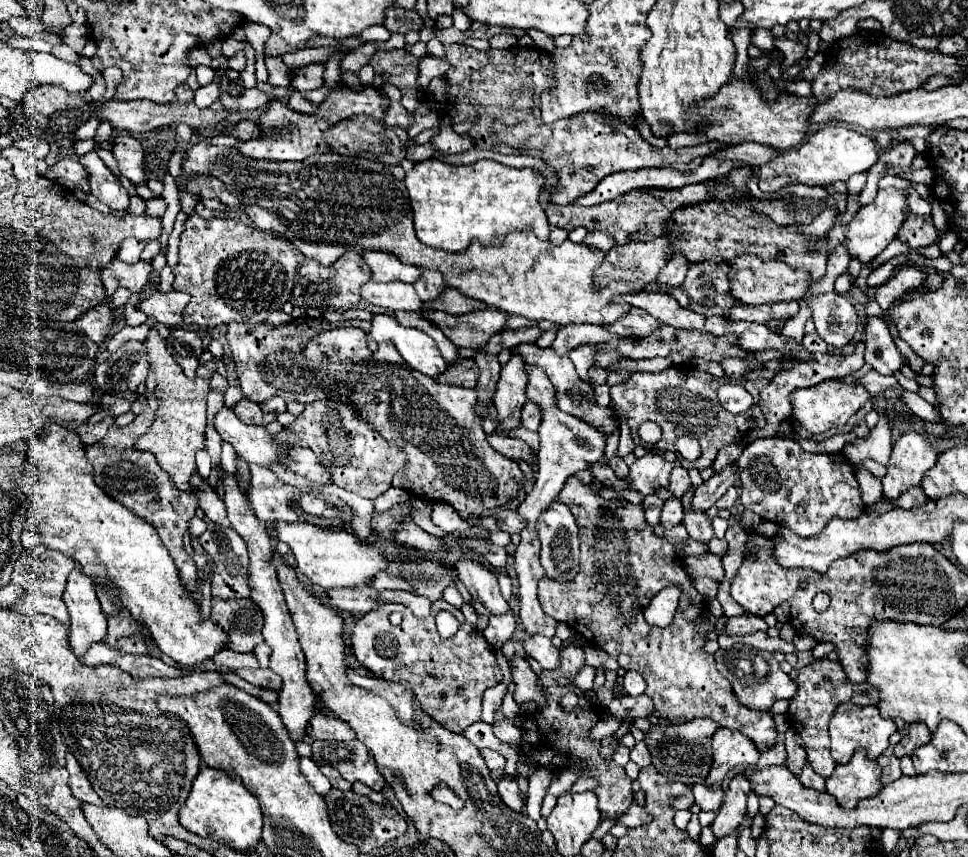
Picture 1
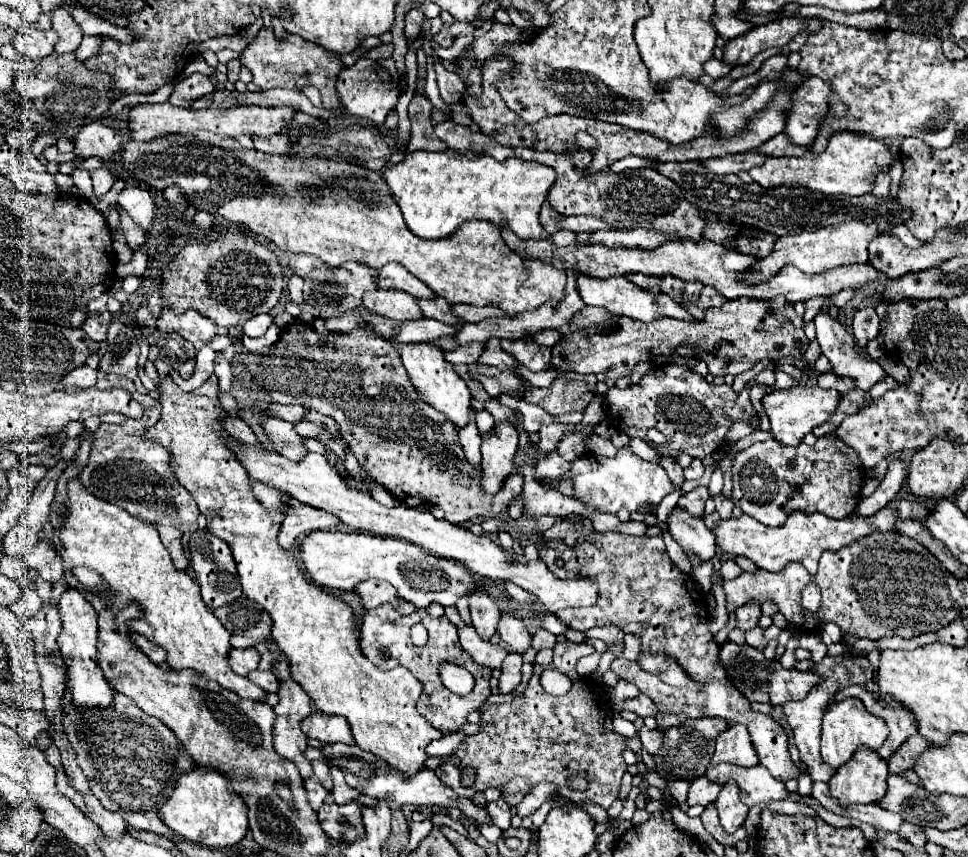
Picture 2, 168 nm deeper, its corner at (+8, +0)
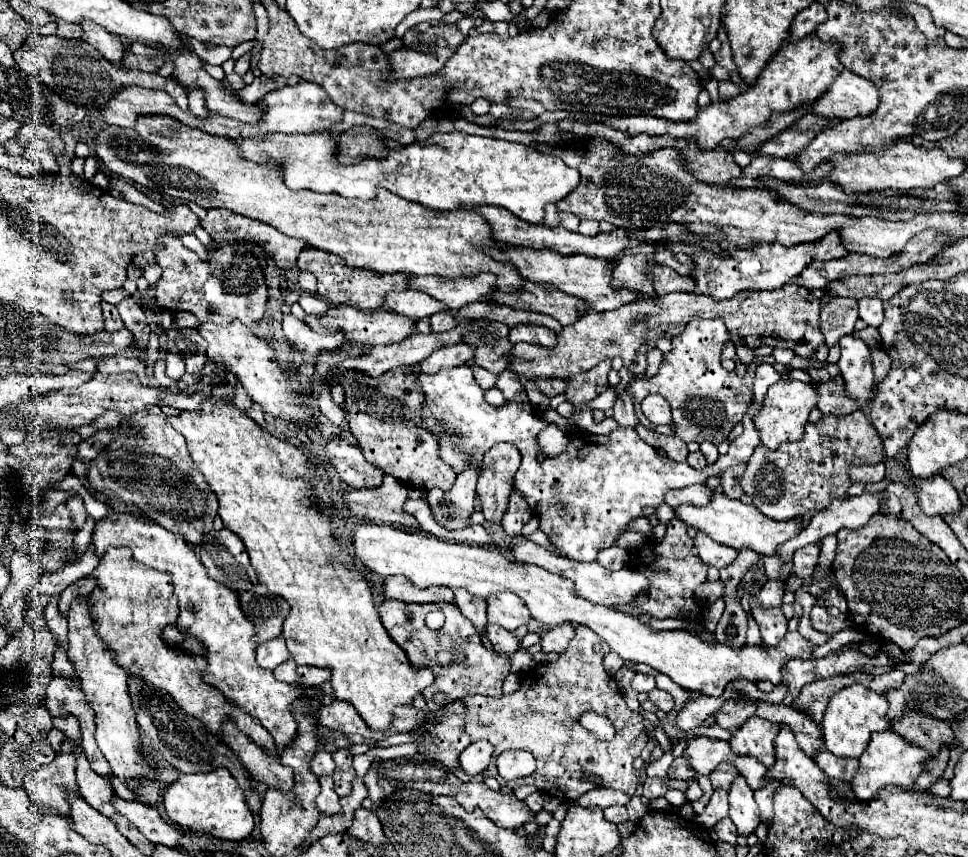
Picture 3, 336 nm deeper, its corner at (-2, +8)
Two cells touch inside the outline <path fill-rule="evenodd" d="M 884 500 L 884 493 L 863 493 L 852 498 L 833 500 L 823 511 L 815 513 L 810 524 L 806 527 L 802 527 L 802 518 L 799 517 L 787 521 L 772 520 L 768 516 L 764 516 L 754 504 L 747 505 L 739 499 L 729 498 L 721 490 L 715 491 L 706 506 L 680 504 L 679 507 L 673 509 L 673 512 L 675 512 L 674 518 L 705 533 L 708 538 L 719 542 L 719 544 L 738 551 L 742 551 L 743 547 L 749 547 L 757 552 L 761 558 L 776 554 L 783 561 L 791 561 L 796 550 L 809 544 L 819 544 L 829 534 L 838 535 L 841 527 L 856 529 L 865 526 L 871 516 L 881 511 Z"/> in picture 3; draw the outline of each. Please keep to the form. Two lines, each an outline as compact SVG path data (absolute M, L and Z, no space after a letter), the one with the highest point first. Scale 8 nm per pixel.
M721 490L715 491L706 506L680 504L679 507L673 509L673 512L675 512L674 518L705 533L711 540L738 551L742 551L743 547L749 547L761 558L774 556L778 552L779 544L787 543L787 540L794 539L794 536L798 536L799 532L802 532L802 518L787 521L772 520L768 516L764 516L754 504L747 505L739 499L729 498Z
M863 493L860 496L848 497L844 499L836 499L830 502L827 508L823 511L815 513L810 520L810 524L806 527L802 527L802 532L799 532L798 536L794 536L794 539L787 540L787 543L779 544L777 556L783 561L791 561L796 550L804 548L809 544L816 544L823 541L829 534L838 535L841 527L856 529L865 526L870 520L871 516L880 512L882 509L882 503L885 500L884 493L869 494Z

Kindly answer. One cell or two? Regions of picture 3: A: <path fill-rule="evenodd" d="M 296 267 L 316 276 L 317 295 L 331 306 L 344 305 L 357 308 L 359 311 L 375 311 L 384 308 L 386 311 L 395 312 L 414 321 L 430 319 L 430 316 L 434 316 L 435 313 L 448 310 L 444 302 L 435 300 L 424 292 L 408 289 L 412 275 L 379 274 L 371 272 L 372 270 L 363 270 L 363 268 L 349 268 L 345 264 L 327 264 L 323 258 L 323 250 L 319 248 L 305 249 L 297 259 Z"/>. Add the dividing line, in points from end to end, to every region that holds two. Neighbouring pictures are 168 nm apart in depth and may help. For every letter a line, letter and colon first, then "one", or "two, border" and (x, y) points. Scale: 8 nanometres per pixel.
A: two, border (408, 289), (389, 291), (384, 297), (383, 307)

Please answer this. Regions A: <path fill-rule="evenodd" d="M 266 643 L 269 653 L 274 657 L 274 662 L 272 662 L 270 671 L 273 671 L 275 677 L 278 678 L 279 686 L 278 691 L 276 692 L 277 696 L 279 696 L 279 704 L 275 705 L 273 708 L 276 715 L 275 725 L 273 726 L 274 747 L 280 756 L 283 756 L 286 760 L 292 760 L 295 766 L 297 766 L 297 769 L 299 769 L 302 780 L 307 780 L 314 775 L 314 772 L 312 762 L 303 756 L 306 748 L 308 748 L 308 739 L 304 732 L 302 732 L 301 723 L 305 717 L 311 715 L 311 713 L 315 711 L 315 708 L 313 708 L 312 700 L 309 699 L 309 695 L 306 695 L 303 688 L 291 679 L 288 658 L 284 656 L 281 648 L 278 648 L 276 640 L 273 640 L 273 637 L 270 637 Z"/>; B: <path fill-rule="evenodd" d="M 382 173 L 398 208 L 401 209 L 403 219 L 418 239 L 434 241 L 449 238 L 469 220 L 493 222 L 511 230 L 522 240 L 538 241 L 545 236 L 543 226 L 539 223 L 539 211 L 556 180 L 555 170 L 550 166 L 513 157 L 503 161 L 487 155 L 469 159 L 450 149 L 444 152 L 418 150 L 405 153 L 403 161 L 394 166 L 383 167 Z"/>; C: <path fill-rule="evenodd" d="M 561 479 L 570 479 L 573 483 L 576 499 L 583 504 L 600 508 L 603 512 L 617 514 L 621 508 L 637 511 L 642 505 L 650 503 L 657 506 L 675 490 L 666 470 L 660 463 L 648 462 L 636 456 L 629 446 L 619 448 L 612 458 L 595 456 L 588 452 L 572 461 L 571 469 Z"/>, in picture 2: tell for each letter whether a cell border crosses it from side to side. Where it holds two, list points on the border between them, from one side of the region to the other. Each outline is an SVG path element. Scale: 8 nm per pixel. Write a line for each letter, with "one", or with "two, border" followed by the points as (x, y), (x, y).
A: one
B: one
C: one

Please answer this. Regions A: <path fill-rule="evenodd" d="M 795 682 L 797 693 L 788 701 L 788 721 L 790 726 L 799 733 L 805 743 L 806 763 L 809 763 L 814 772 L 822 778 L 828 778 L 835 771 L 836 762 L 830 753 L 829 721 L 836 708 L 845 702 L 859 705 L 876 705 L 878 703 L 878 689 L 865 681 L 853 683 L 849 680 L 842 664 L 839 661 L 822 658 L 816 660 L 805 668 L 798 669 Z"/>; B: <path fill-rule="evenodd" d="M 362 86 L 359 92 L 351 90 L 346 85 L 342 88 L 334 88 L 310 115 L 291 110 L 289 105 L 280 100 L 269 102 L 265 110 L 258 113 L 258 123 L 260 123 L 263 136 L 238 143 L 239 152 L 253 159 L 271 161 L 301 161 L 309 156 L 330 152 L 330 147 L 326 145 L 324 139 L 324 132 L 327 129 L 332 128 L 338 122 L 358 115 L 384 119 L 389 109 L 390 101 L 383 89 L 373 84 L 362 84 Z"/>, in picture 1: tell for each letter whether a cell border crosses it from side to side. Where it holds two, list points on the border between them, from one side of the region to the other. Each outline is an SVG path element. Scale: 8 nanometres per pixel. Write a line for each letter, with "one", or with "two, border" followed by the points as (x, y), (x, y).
A: one
B: one

